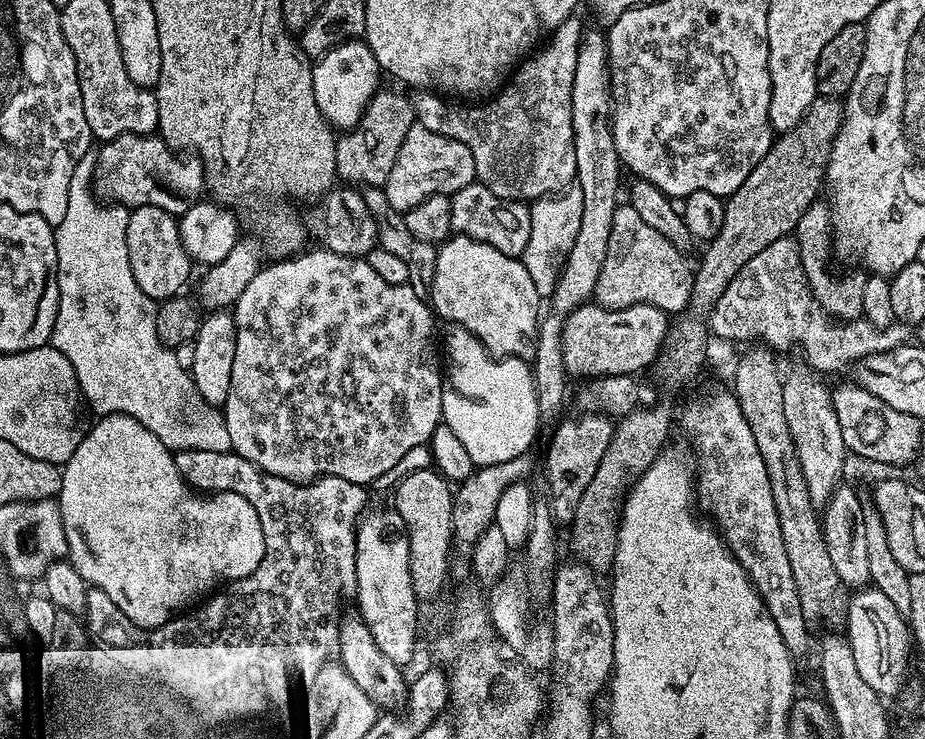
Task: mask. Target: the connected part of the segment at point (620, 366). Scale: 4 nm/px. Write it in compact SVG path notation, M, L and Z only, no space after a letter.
M595 302L586 303L566 318L562 330L562 362L566 362L566 370L572 378L638 374L642 368L651 369L655 365L656 358L664 346L669 323L669 317L654 305L635 304L629 308L603 308Z

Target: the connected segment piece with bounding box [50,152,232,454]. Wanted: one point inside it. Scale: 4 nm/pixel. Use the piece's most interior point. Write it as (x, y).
(105, 326)

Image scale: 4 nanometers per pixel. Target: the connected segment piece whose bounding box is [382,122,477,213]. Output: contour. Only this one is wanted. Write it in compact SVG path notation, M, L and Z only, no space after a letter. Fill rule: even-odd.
M415 123L406 134L406 142L394 160L394 170L390 170L390 178L382 185L386 194L386 202L394 206L394 210L405 213L418 202L426 202L434 194L451 196L452 193L462 190L462 186L477 183L474 154L462 146L462 142L446 138L434 130L426 130L426 126Z

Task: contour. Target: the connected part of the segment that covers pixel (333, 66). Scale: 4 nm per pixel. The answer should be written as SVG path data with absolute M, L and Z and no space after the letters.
M359 39L334 46L334 50L319 57L312 65L312 77L314 102L318 102L318 110L322 110L333 129L347 130L362 118L366 106L381 87L382 73L374 54L363 39Z

